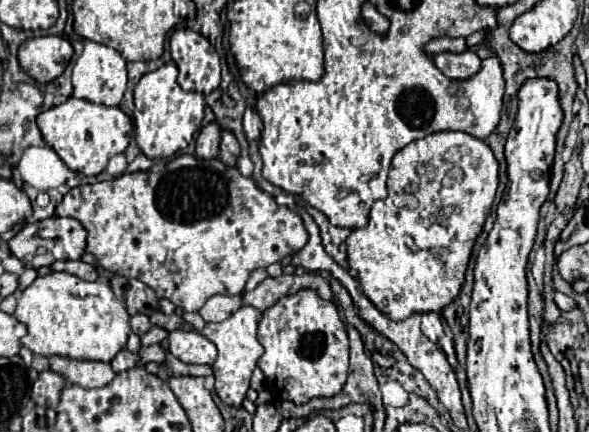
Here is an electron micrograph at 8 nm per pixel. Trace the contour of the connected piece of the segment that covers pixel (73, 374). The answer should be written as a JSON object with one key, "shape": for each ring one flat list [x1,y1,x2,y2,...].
{"shape":[[50,356,50,370,66,376,72,384,82,388,100,388,106,386,116,374,108,362,92,362,92,360,72,360,64,356]]}

